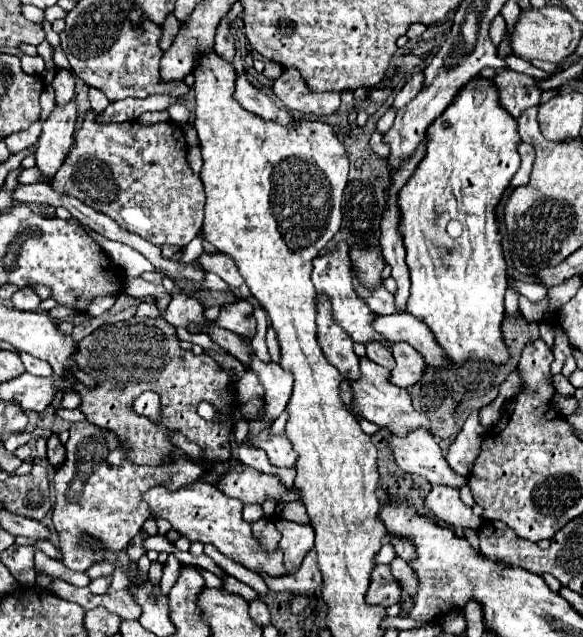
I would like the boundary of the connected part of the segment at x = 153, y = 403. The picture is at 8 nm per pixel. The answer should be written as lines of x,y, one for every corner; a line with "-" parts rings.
146,392
140,394
134,402
132,402
132,410
138,416
146,416
152,422
160,424
162,422
162,414
160,414
160,396
156,392

